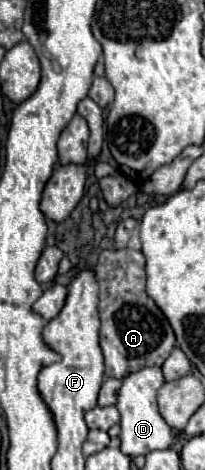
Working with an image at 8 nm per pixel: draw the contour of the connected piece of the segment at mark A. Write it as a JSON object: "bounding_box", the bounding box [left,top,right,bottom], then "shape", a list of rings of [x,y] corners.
{"bounding_box":[94,248,176,380],"shape":[[[120,248],[104,250],[98,256],[94,266],[96,282],[100,286],[100,348],[104,352],[106,376],[122,380],[124,376],[144,368],[144,366],[162,366],[162,362],[172,352],[176,338],[160,308],[146,294],[146,272],[144,272],[144,254]]]}

